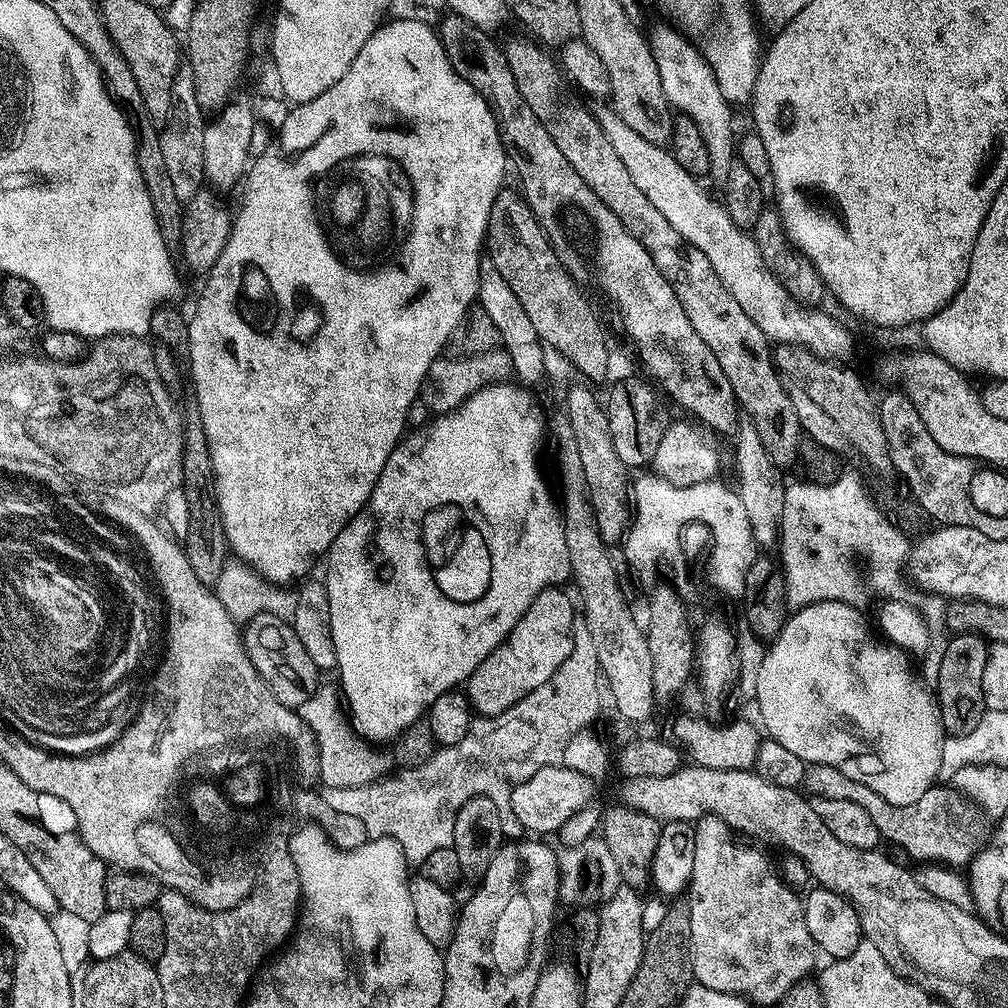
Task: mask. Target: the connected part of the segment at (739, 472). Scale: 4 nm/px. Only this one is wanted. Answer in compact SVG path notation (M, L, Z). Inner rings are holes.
M741 415L736 422L736 481L734 487L736 493L742 498L742 507L746 510L746 518L752 527L752 537L756 539L761 549L775 545L780 531L780 519L782 518L782 502L784 501L784 489L786 479L782 473L781 465L775 464L766 454L766 446L762 446L762 438L758 438L758 430L754 430L754 422L750 418Z

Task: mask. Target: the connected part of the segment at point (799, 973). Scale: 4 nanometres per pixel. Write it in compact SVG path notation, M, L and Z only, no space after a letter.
M716 816L695 821L694 870L686 889L690 914L690 958L695 983L710 990L747 998L753 1005L775 1006L816 964L818 949L803 917L801 897L778 875L756 848L735 844L733 833Z

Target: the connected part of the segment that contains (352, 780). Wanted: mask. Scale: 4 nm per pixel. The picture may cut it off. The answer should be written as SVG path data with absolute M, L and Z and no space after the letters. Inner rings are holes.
M321 683L315 693L296 709L303 724L309 728L317 743L319 760L318 776L327 788L357 788L360 785L375 783L386 771L384 755L368 750L359 737L351 738L351 731L344 730L338 714L340 703L339 689L332 683Z

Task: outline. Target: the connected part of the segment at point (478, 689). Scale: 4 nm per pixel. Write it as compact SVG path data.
M560 586L543 588L530 602L530 610L518 618L514 630L487 658L474 670L474 674L466 681L466 695L473 709L480 716L497 716L514 706L530 690L538 690L548 679L570 658L570 650L574 646L574 622L578 612L572 609L572 600Z

